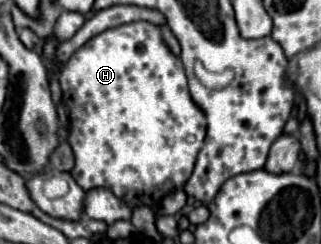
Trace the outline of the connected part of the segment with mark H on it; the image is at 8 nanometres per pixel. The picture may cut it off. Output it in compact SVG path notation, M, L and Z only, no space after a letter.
M135 21L107 29L77 49L59 73L61 91L69 107L69 145L75 153L73 179L85 189L109 189L131 207L161 207L161 199L189 179L201 151L207 119L187 89L183 63L167 47L161 29L149 21Z

